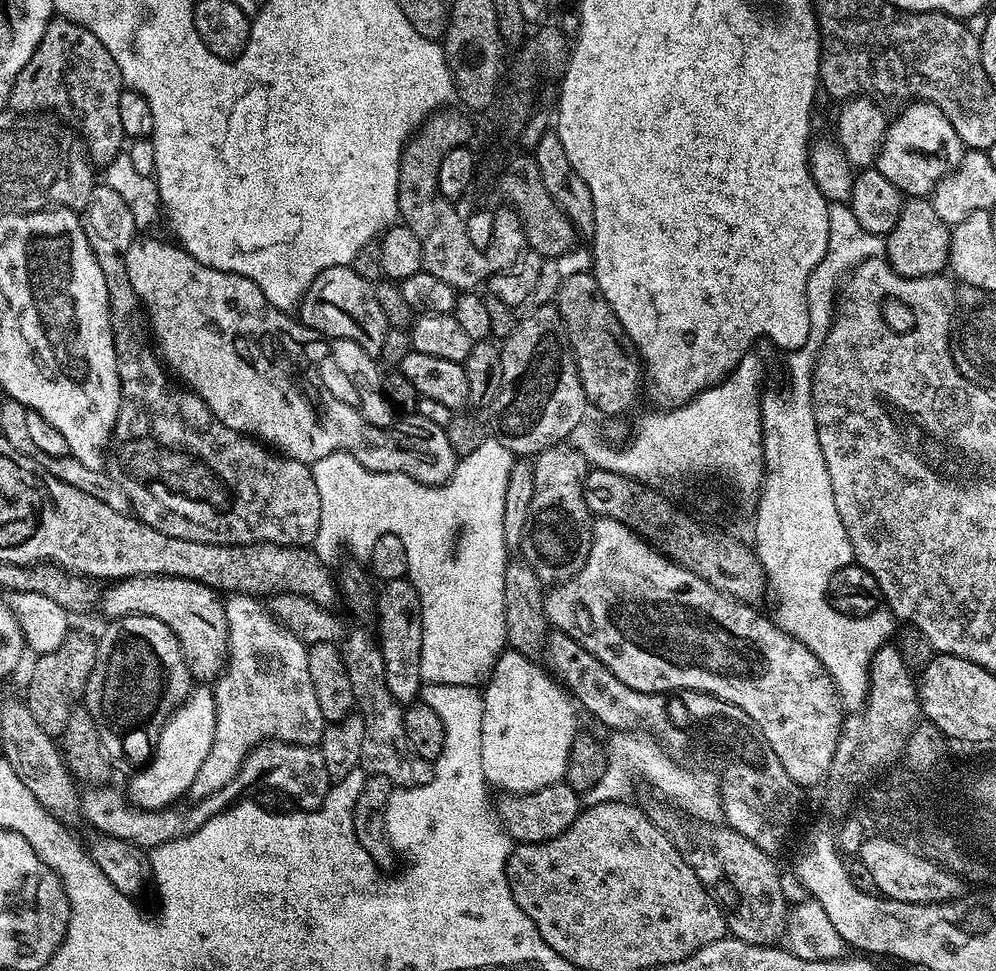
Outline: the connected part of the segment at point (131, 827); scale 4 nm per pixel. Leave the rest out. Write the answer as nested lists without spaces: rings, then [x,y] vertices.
[[[265,742],[253,748],[250,755],[244,759],[238,774],[234,774],[234,778],[230,778],[230,782],[226,782],[222,790],[214,790],[214,794],[193,803],[191,805],[193,808],[180,808],[181,806],[169,806],[159,810],[138,808],[121,789],[119,792],[118,789],[112,788],[113,786],[96,786],[83,793],[82,816],[85,821],[88,819],[97,828],[95,831],[101,836],[122,838],[126,842],[134,842],[142,849],[151,850],[171,840],[185,840],[210,818],[214,818],[219,812],[225,812],[227,808],[237,803],[247,788],[255,789],[261,782],[266,782],[269,788],[285,792],[305,812],[321,808],[334,783],[326,774],[326,762],[319,747]]]

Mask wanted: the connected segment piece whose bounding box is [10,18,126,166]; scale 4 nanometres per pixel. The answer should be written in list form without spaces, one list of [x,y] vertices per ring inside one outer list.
[[[53,18],[46,34],[42,34],[42,42],[38,42],[34,54],[30,54],[30,62],[22,66],[22,70],[12,81],[10,104],[20,114],[51,114],[67,122],[83,141],[89,161],[96,166],[107,166],[114,162],[116,156],[121,155],[126,144],[122,117],[118,115],[118,98],[125,91],[118,62],[110,58],[110,50],[106,50],[106,46],[102,46],[102,42],[98,42],[98,38],[90,34],[90,30],[63,18]]]

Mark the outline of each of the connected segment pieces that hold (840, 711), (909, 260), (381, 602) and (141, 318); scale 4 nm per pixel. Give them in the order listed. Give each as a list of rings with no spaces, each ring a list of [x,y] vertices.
[[[597,519],[592,526],[592,545],[590,554],[586,558],[586,566],[574,574],[574,578],[565,580],[563,584],[557,584],[545,595],[543,602],[543,613],[548,619],[549,625],[557,632],[566,632],[574,637],[582,647],[590,650],[604,666],[611,670],[614,678],[626,682],[626,686],[640,688],[645,692],[708,692],[711,696],[716,696],[720,700],[730,702],[742,710],[749,721],[753,720],[757,724],[759,735],[764,737],[766,743],[774,750],[778,762],[782,762],[782,770],[794,778],[801,786],[816,784],[823,776],[829,775],[832,767],[832,760],[836,756],[840,744],[840,727],[844,724],[845,705],[840,699],[836,683],[832,680],[832,675],[824,668],[820,659],[810,651],[802,642],[798,642],[780,627],[779,623],[767,620],[762,613],[751,604],[744,604],[741,600],[735,600],[733,596],[727,596],[714,586],[710,586],[702,578],[695,576],[690,570],[686,570],[680,564],[675,564],[673,560],[656,551],[647,540],[636,535],[617,520]]]
[[[923,196],[905,199],[898,222],[894,222],[894,230],[886,237],[887,262],[900,276],[922,278],[941,275],[948,268],[951,237],[950,225],[938,218],[938,210],[934,210],[931,199]]]
[[[407,578],[387,581],[377,597],[376,629],[386,666],[386,684],[401,705],[413,703],[424,685],[421,678],[422,624],[421,600],[412,581]]]
[[[100,182],[92,189],[92,201],[84,209],[82,219],[90,250],[98,266],[102,266],[102,278],[106,278],[108,291],[114,354],[120,379],[120,409],[116,429],[112,432],[110,452],[116,455],[115,471],[124,472],[123,487],[131,493],[135,503],[137,500],[144,504],[149,496],[166,511],[205,528],[217,544],[315,545],[320,529],[320,499],[311,467],[277,454],[261,441],[218,422],[204,399],[170,378],[165,365],[158,359],[157,349],[150,339],[144,305],[140,303],[138,294],[134,294],[134,286],[130,286],[130,274],[126,274],[126,250],[130,250],[132,241],[138,236],[130,206],[126,206],[122,197],[110,190],[108,184]]]

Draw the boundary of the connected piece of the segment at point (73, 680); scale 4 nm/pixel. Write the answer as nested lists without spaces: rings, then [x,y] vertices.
[[[73,631],[56,650],[50,654],[36,656],[36,665],[32,668],[32,677],[28,680],[28,697],[26,703],[30,714],[34,714],[34,722],[46,730],[53,738],[63,737],[66,721],[70,719],[70,710],[74,710],[84,699],[86,682],[90,678],[90,670],[94,670],[96,661],[96,640],[84,632]]]

